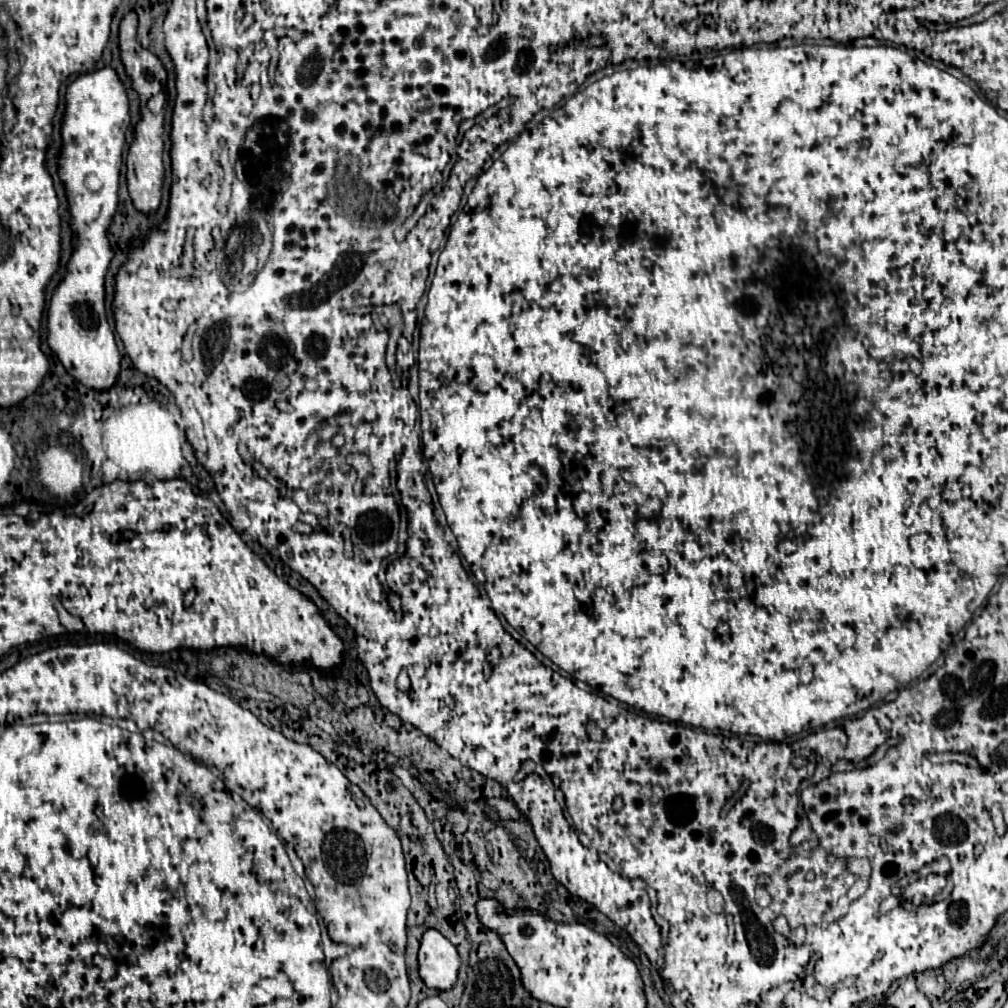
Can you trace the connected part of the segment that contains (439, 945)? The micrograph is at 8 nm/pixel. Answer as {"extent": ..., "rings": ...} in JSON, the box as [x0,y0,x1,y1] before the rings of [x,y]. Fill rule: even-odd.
{"extent":[420,928,460,990],"rings":[[[428,928],[420,940],[420,978],[428,988],[448,990],[458,976],[460,958],[456,948],[434,928]]]}

